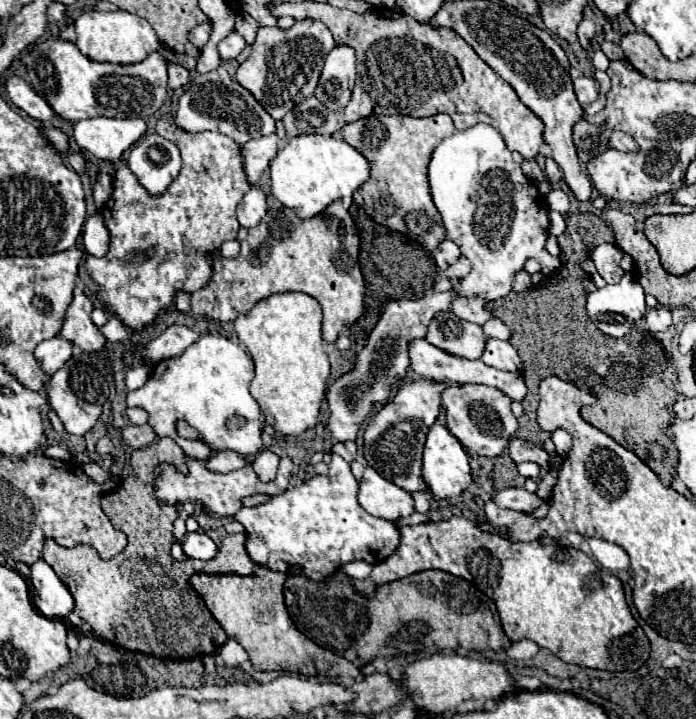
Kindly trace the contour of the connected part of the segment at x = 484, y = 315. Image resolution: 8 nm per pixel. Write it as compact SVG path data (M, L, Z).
M456 298L452 304L452 312L462 320L468 320L480 326L492 318L492 314L486 310L486 302L478 298Z

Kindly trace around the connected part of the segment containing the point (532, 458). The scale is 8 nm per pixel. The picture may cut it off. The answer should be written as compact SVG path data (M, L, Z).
M516 438L510 440L508 454L516 464L520 464L520 462L536 462L542 468L548 468L548 460L550 460L544 448L538 448L534 444L526 442L526 440L516 440Z

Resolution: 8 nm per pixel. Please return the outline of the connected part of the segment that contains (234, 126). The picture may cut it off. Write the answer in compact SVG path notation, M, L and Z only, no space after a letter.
M218 66L208 74L194 76L190 88L180 96L180 104L174 114L174 128L184 132L220 132L230 136L240 146L252 138L262 138L276 132L274 120L264 112L264 108L254 100L254 96L250 96L246 88L228 76L224 66Z

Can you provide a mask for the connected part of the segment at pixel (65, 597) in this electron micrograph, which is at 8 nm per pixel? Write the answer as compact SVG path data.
M44 560L32 564L30 570L34 606L46 618L66 618L74 610L74 598L68 588L58 580L54 570Z

